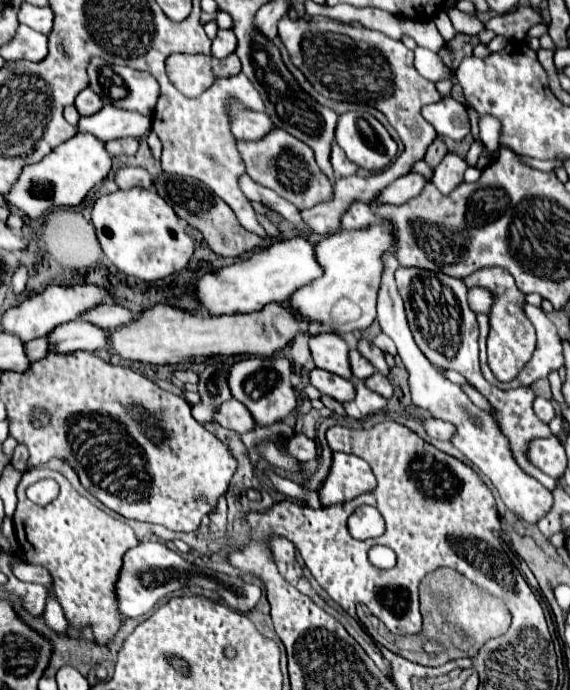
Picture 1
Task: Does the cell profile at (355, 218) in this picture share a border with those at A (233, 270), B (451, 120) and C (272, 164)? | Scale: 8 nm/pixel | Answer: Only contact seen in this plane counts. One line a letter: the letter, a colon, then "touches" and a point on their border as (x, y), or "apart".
A: apart
B: apart
C: apart

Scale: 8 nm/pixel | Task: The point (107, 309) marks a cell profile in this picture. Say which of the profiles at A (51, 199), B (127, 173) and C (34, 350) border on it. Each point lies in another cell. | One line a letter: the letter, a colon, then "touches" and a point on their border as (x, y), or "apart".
A: apart
B: apart
C: apart

